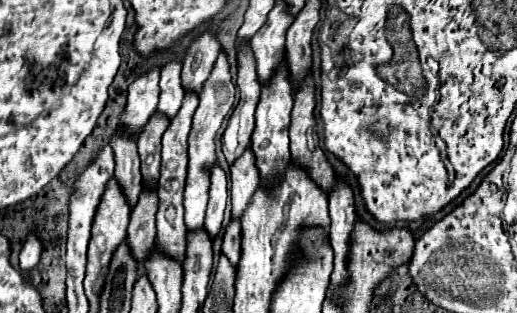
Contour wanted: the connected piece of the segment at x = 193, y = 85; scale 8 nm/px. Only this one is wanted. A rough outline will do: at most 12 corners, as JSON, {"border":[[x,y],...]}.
{"border":[[212,32],[192,42],[182,88],[200,94],[222,48]]}

